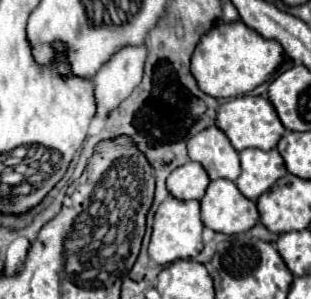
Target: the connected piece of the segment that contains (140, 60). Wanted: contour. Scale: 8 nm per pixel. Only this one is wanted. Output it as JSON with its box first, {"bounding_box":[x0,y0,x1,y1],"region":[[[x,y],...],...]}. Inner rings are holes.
{"bounding_box":[94,47,146,119],"region":[[[146,47],[120,49],[102,69],[94,75],[96,115],[106,119],[142,81]]]}

